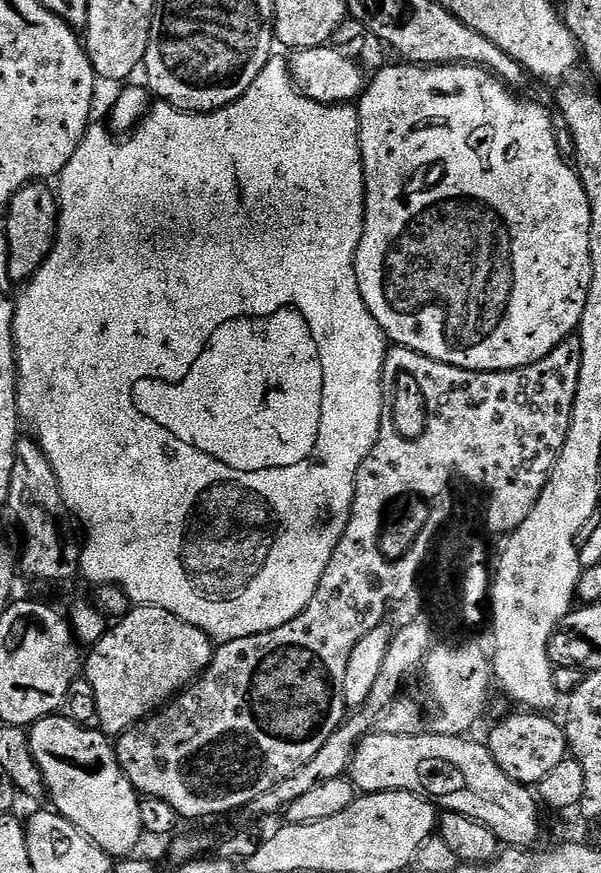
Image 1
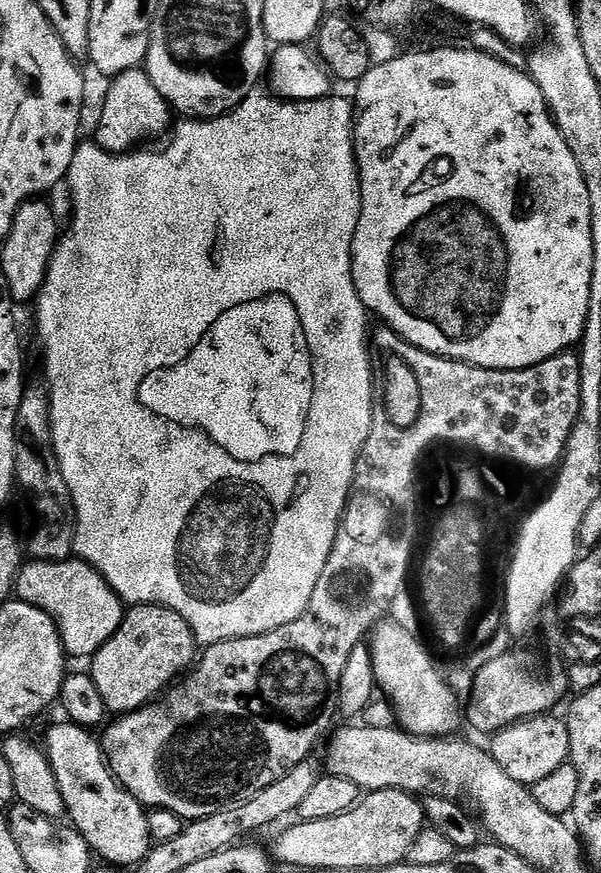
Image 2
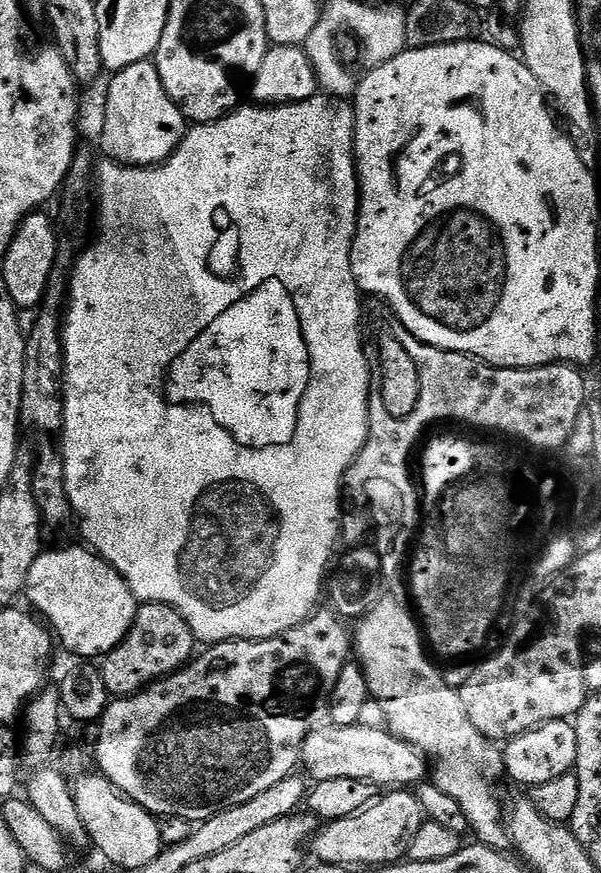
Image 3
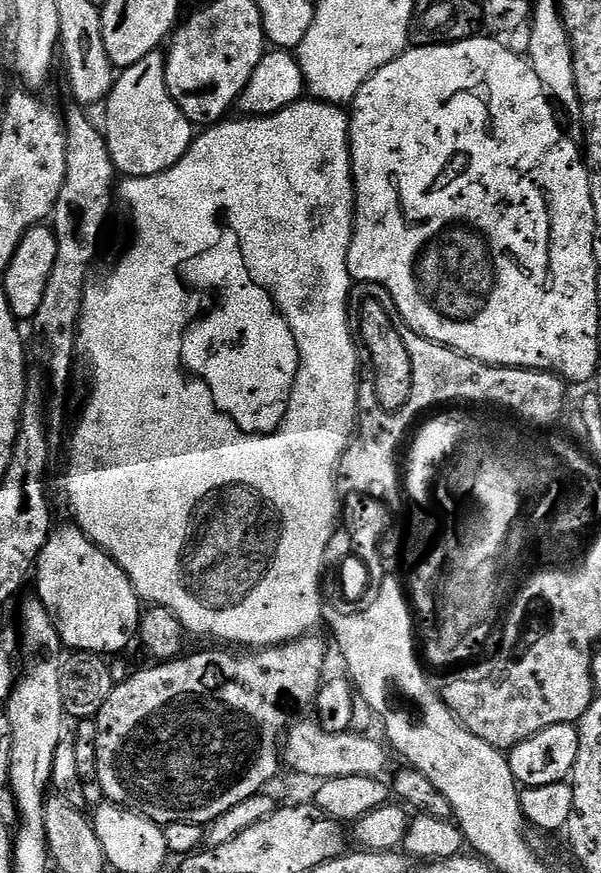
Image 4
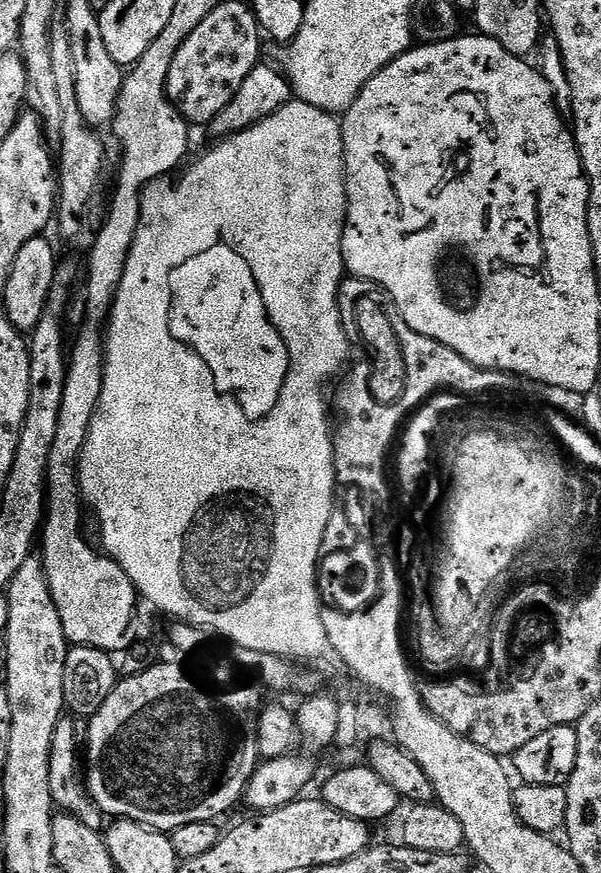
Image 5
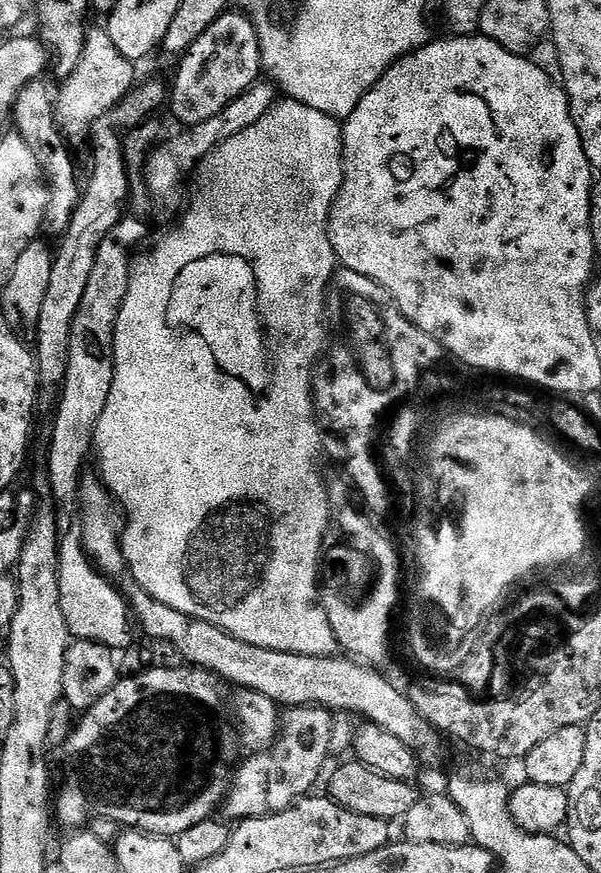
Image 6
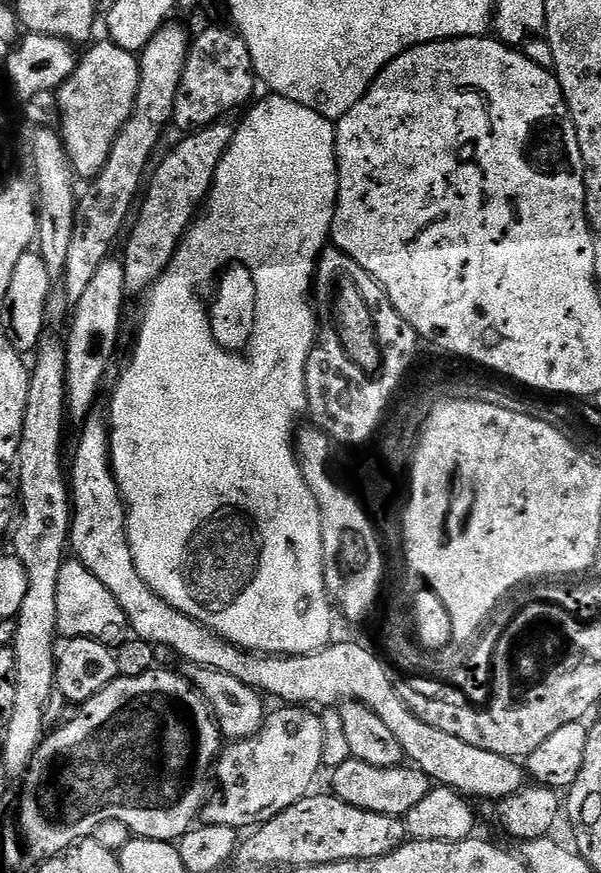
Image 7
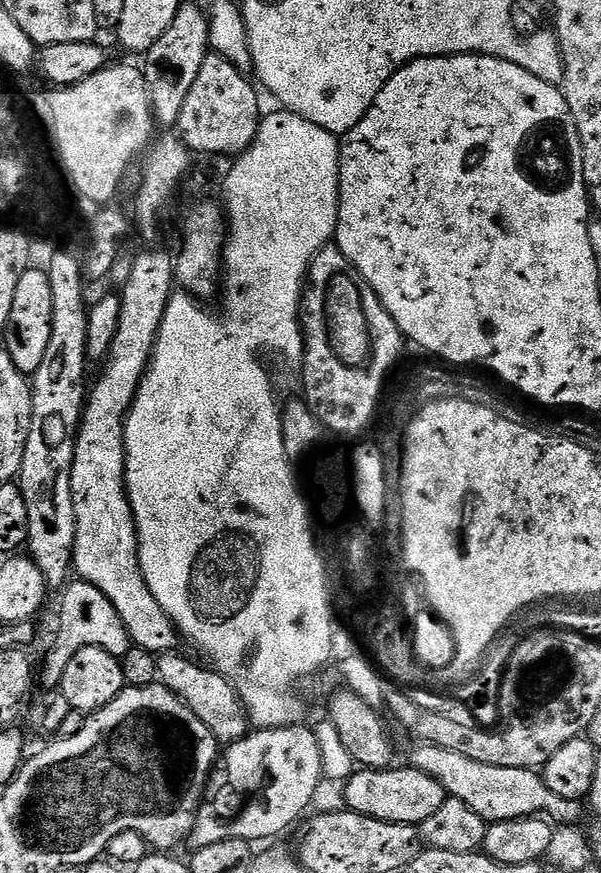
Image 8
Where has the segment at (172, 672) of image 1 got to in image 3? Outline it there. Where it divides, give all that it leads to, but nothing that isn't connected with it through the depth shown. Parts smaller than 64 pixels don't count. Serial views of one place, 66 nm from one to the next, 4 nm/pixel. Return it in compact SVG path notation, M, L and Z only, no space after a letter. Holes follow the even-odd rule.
M144 602L137 607L126 638L103 657L99 670L113 697L133 696L154 681L163 680L171 672L185 667L194 656L192 644L194 637L190 626L177 608L166 602Z

